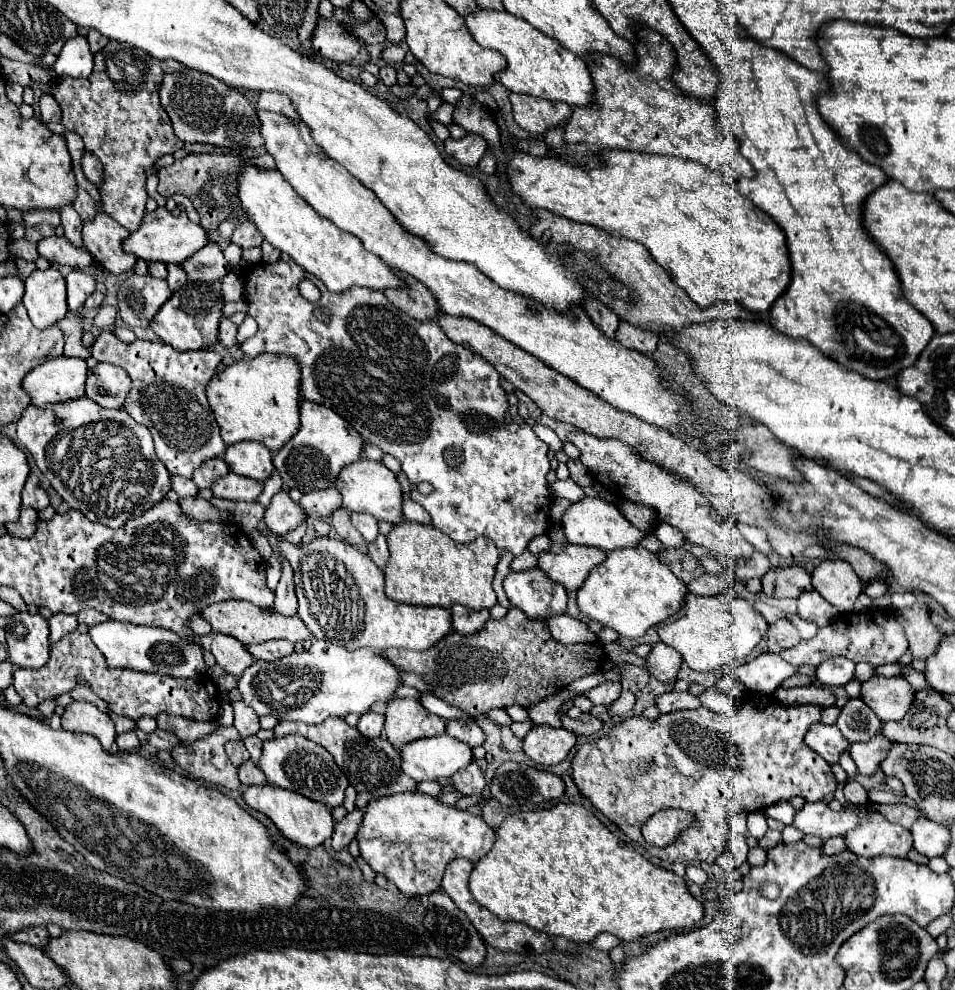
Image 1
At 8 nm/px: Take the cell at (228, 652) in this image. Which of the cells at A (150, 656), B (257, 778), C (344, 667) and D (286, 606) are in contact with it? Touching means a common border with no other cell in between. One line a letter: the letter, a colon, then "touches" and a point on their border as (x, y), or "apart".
A: touches (199, 644)
B: apart
C: touches (247, 668)
D: apart

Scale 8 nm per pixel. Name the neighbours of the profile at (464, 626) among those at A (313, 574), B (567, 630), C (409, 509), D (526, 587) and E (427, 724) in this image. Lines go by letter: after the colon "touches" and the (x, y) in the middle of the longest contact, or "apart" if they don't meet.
A: touches (451, 618)
B: apart
C: apart
D: apart
E: apart

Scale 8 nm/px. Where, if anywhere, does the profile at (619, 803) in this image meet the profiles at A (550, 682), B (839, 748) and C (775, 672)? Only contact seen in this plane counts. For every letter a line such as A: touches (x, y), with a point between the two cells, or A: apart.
A: apart
B: touches (812, 748)
C: touches (760, 692)

